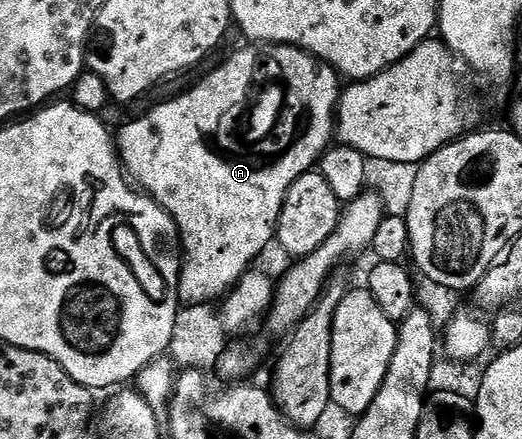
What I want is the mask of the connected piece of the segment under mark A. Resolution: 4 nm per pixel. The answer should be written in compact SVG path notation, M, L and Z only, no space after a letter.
M260 44L258 47L247 48L251 49L237 50L224 65L217 66L200 85L185 90L180 97L149 110L144 117L139 117L118 130L123 136L123 154L132 171L134 184L138 185L162 212L168 213L179 228L181 249L185 254L179 271L179 300L184 306L205 305L215 303L215 300L218 302L238 285L239 280L256 264L265 245L276 240L275 229L279 226L281 207L285 203L289 187L293 187L293 183L297 183L297 179L301 179L303 173L312 172L318 166L320 157L327 152L337 133L341 77L332 65L313 56L312 53L306 53L296 45Z

